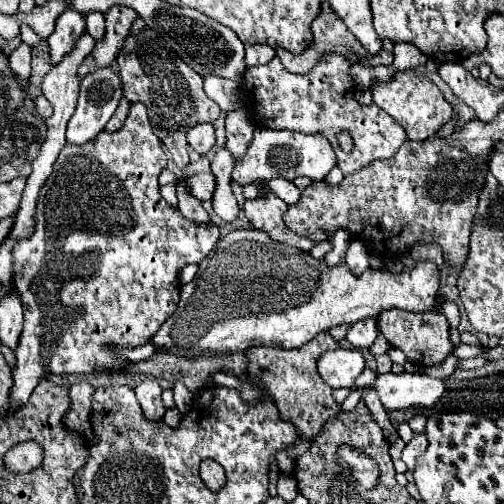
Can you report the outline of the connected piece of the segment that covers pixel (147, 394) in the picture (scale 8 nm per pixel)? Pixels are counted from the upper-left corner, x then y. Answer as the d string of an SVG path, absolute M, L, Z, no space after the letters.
M144 379L140 385L134 387L134 393L136 393L136 399L144 411L144 415L152 421L158 421L162 419L164 415L164 403L162 403L162 387L158 385L156 379Z

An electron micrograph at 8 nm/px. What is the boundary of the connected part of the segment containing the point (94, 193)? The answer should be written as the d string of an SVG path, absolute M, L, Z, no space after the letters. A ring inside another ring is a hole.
M140 103L132 105L120 131L102 131L90 145L66 145L62 149L52 175L40 189L32 235L18 239L12 249L14 287L24 303L24 331L14 349L16 365L12 367L8 415L26 405L36 385L50 373L92 373L96 367L126 367L124 361L110 357L104 345L146 345L176 311L180 269L188 263L200 263L214 249L220 239L220 227L212 221L190 221L182 217L176 207L166 205L158 191L158 177L166 165L164 145L152 133L146 107ZM62 195L68 197L64 205L60 201ZM58 205L62 215L52 219L54 207L58 213Z

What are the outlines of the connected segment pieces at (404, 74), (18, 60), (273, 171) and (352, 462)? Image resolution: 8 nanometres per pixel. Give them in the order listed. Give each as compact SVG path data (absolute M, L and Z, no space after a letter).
M400 71L394 75L390 85L374 85L372 89L374 103L386 111L396 123L400 123L406 135L414 141L424 141L430 137L430 131L436 131L452 115L452 105L442 97L434 83L428 83L424 71Z
M24 41L10 53L10 67L20 79L30 77L30 53L32 53L32 47L26 45Z
M258 127L254 131L254 137L248 145L246 155L238 161L234 167L232 179L240 185L248 185L252 181L268 181L274 177L282 177L288 181L294 181L298 177L310 177L312 181L322 181L332 167L336 165L334 151L330 149L330 141L322 135L306 135L306 133L294 133L294 131L274 131L274 129L262 129Z
M338 445L336 459L340 465L348 467L350 475L364 487L364 489L374 489L380 483L380 467L378 463L362 453L360 449L352 445Z

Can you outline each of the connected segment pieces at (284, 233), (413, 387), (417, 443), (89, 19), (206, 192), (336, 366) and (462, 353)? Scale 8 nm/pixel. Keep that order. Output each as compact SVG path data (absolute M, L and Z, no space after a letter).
M266 193L264 197L256 201L246 201L242 207L246 219L250 221L252 229L262 229L276 241L288 243L292 247L298 247L302 251L310 251L316 241L310 237L300 237L292 233L286 223L284 223L284 213L286 213L286 203L276 195L276 193Z
M404 371L400 375L378 375L374 389L378 391L384 409L396 411L408 407L432 407L446 391L446 385L440 379L432 379L424 373Z
M414 433L414 437L410 439L410 443L406 443L404 451L402 451L402 461L408 465L408 469L414 469L416 459L420 457L422 451L426 451L426 435L424 433Z
M94 11L94 13L88 13L86 15L86 31L96 39L96 41L100 41L102 37L104 37L104 33L106 33L106 17L104 17L104 13L100 13L100 11Z
M198 173L198 175L190 175L186 179L190 191L194 191L194 197L198 197L200 201L208 201L214 191L216 191L216 179L212 173Z
M336 349L318 359L318 373L332 389L352 387L364 369L364 357L358 349Z
M458 345L454 355L460 357L460 359L474 359L474 357L480 357L480 355L486 355L488 351L486 349L480 349L480 347L474 347L474 345Z

